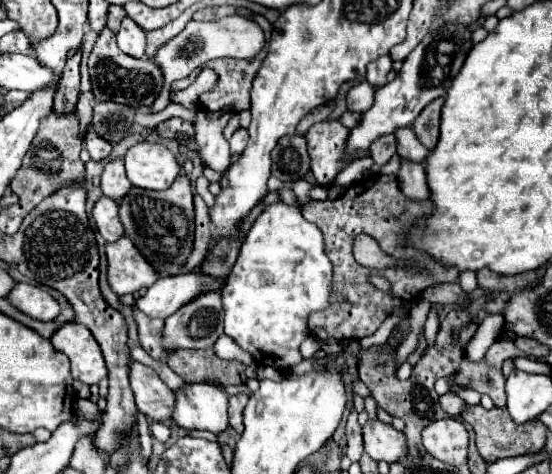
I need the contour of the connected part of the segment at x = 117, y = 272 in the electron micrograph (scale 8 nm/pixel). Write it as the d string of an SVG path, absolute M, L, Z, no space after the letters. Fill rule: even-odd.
M124 235L114 243L106 243L108 257L108 285L114 293L136 293L142 287L150 287L158 273L138 253L134 243Z

